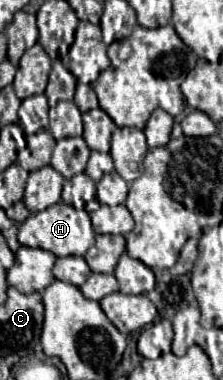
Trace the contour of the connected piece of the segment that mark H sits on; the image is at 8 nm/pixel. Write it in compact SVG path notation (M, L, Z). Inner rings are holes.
M57 202L43 212L31 214L19 226L19 236L17 236L23 246L43 248L53 252L55 256L73 256L73 254L83 256L91 248L91 244L95 243L95 237L88 212L85 209L77 210L65 202Z

